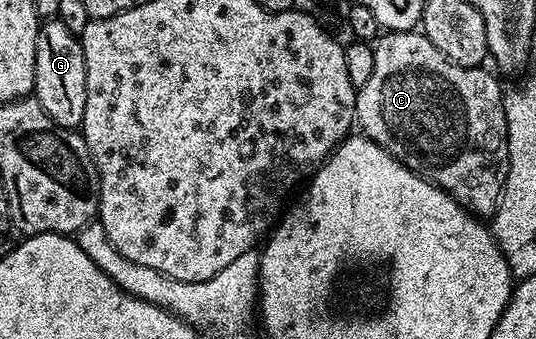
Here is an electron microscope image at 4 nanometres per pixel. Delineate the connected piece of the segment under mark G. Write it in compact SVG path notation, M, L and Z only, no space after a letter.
M56 17L47 18L38 29L38 36L36 37L36 73L34 74L32 95L33 98L38 100L38 103L44 109L44 113L48 113L48 117L52 117L52 121L56 121L58 127L81 128L84 105L86 104L84 49L82 48L81 38L74 35L72 29L68 29L68 25L64 25L64 21L60 21Z

